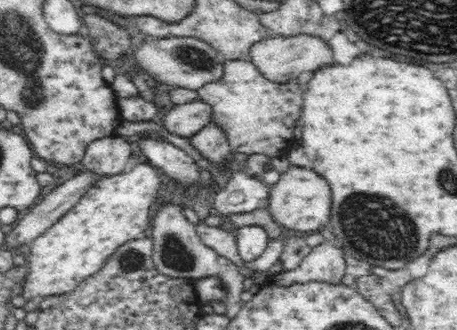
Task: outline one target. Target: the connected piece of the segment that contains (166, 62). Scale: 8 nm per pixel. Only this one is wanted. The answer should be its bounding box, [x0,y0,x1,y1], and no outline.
[134,37,226,91]

